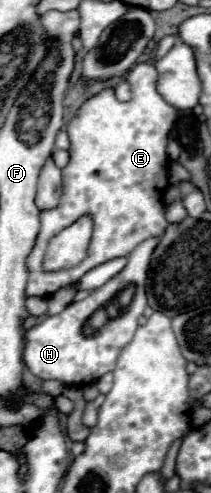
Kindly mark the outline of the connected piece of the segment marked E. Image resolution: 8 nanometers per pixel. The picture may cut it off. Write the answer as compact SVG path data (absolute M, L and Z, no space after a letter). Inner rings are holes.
M136 64L128 72L128 82L132 88L132 98L128 102L120 102L114 96L114 88L104 88L88 98L68 122L70 160L62 168L62 198L54 210L40 214L40 234L28 258L28 296L46 298L60 288L74 286L94 266L128 256L140 242L162 236L168 226L162 202L162 190L168 186L166 144L178 114L156 90L154 64ZM80 216L90 216L94 222L86 258L78 266L66 270L44 270L42 262L48 240L72 226Z

